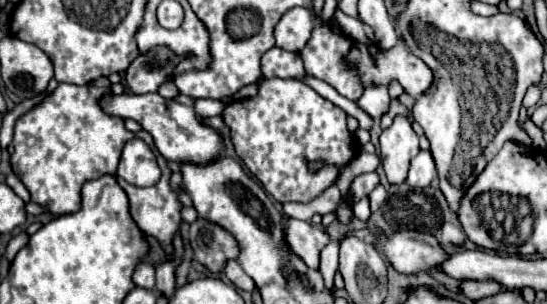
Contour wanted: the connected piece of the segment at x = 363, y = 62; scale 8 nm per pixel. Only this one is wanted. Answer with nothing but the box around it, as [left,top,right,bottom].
[347,41,433,99]

